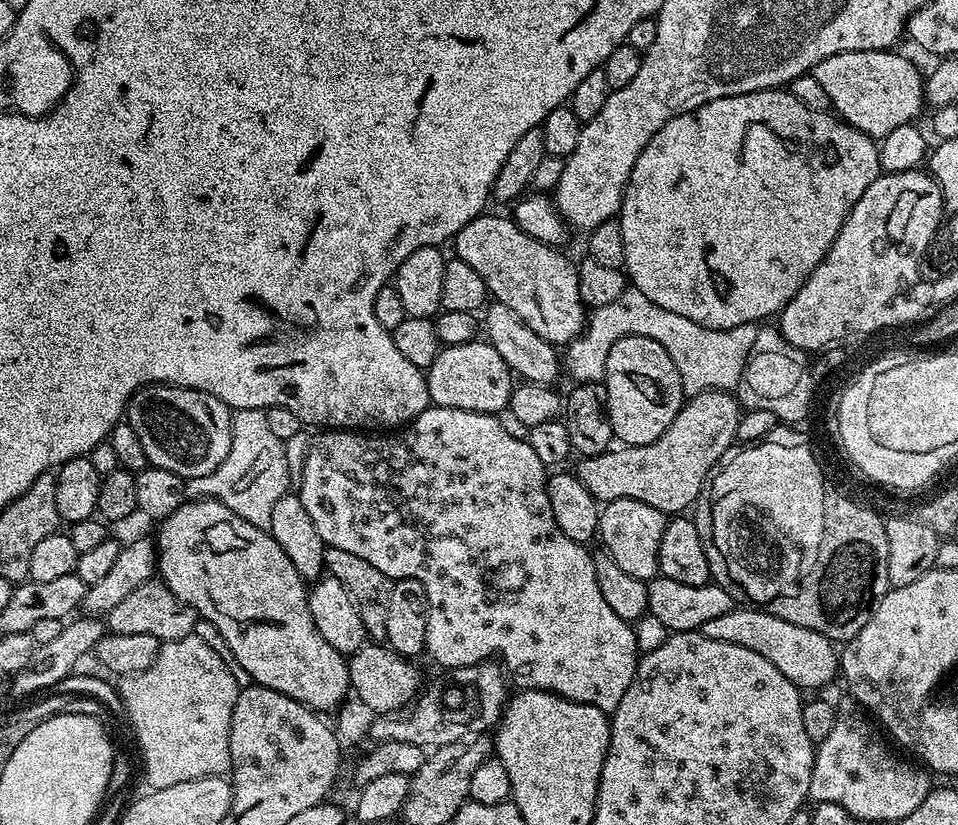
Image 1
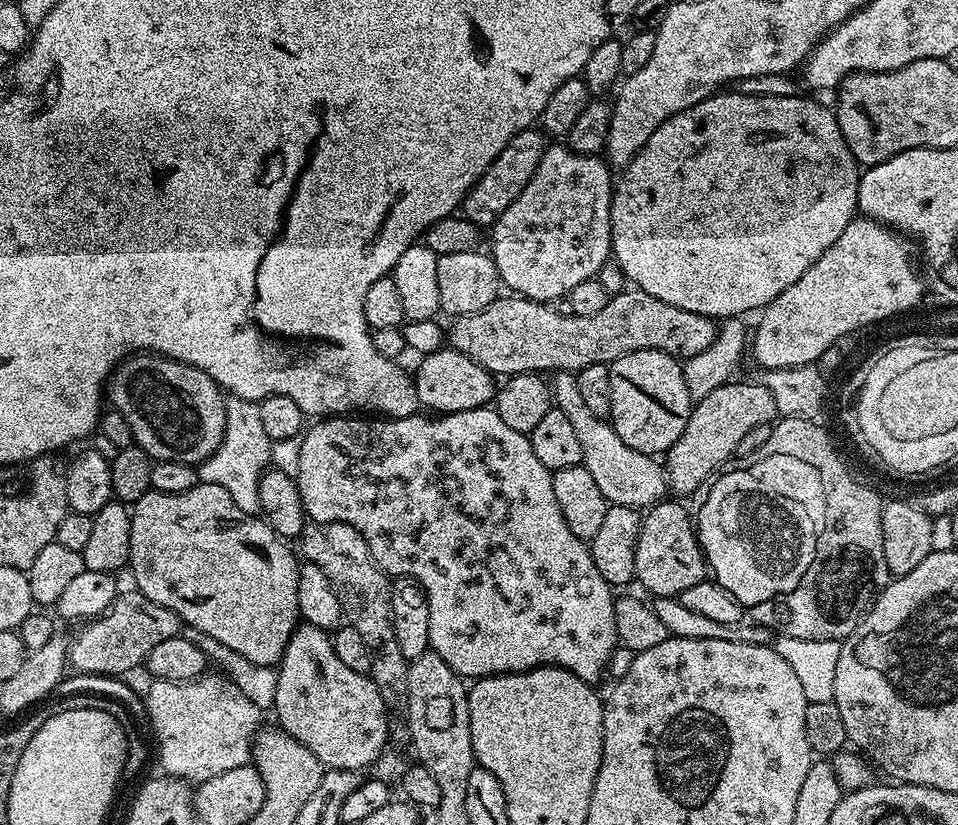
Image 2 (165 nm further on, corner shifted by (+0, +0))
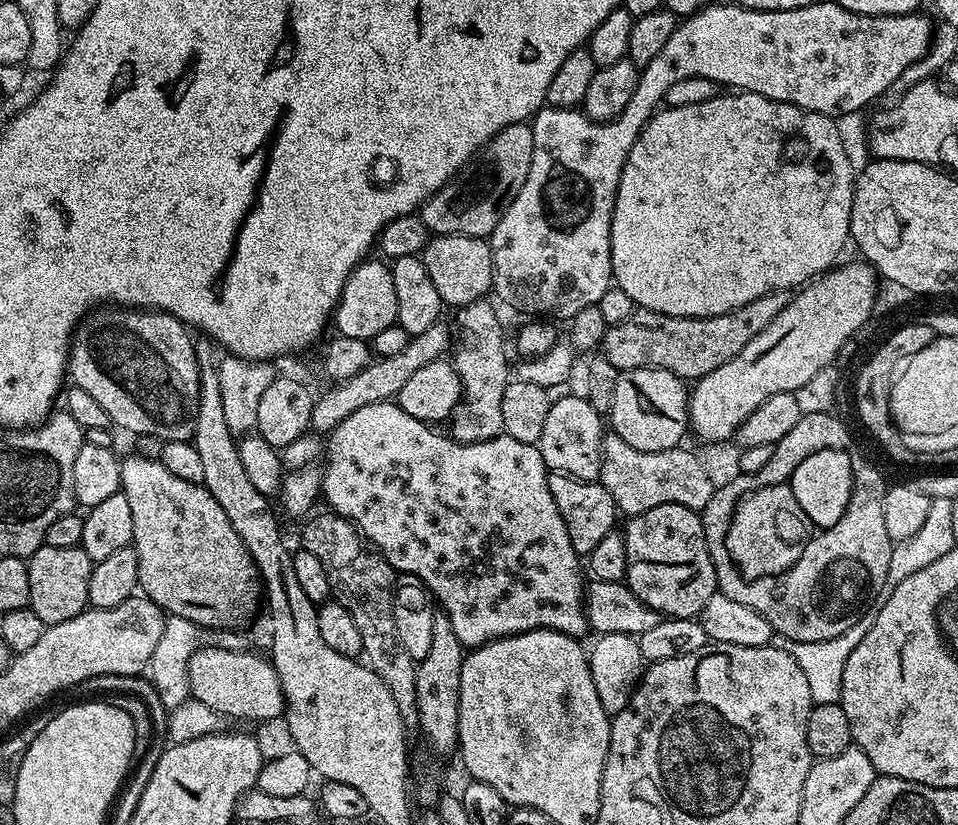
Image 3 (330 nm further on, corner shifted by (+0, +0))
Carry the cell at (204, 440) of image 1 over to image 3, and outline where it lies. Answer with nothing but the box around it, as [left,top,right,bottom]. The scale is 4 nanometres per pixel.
[66,306,200,441]

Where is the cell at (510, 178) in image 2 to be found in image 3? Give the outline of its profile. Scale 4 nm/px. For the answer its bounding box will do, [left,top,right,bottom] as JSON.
[420,123,534,237]

